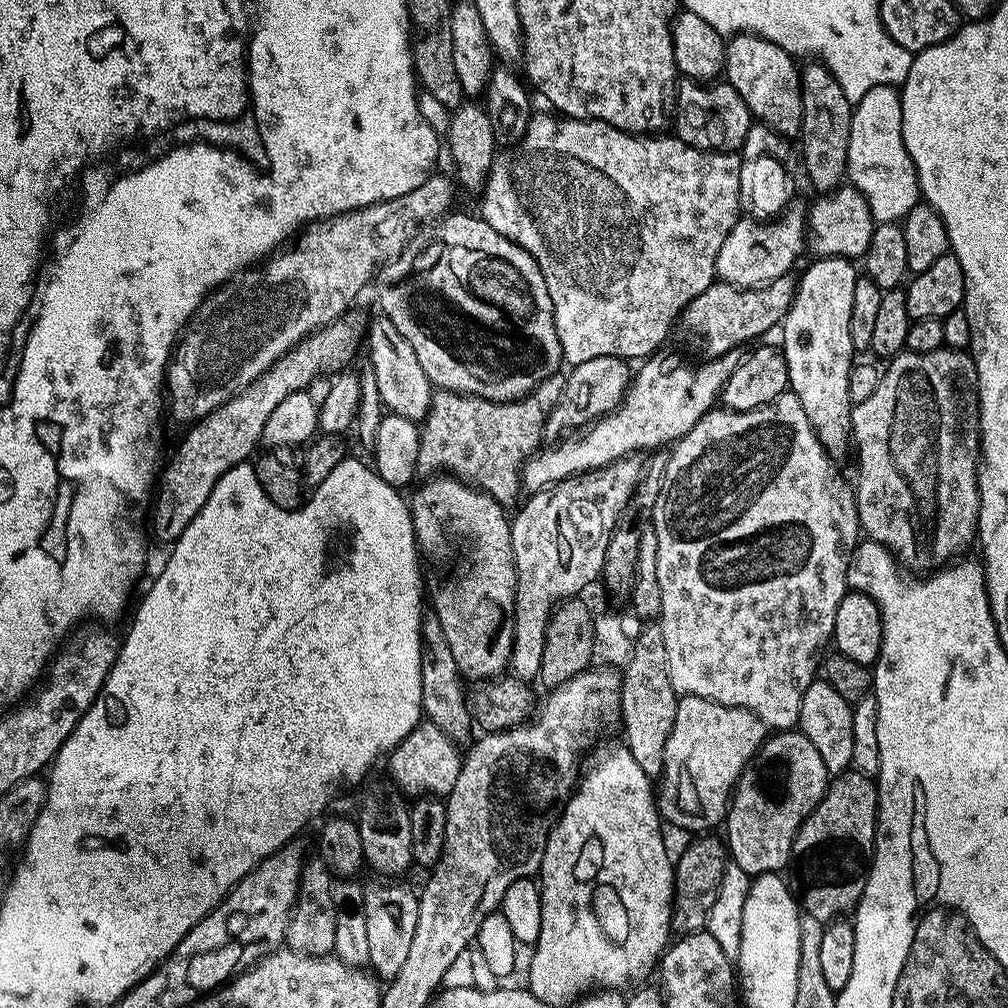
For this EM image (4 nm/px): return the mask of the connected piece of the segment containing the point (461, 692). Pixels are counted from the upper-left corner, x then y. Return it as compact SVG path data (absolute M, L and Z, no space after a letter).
M427 613L421 621L421 644L420 644L420 669L422 670L422 709L427 719L434 726L438 726L452 740L463 742L471 732L474 732L472 713L468 710L468 697L464 686L461 686L462 677L457 670L457 662L451 653L450 644L446 634L442 631L442 624L435 613Z

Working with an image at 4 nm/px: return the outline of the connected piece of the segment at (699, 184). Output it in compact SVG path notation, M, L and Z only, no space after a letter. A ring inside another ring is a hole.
M556 114L551 115L533 115L526 130L526 138L522 138L522 142L512 148L497 151L488 181L479 197L481 200L478 215L487 224L494 226L498 234L522 246L532 255L534 262L538 262L542 278L546 278L546 290L550 290L550 302L554 306L554 326L558 330L558 342L562 346L565 365L575 366L603 356L618 356L621 360L629 362L647 358L663 345L660 343L679 321L680 311L690 302L694 302L694 298L698 298L698 294L702 294L702 290L706 290L717 279L718 250L722 250L726 234L742 216L740 157L730 152L703 152L682 142L675 134L623 132L601 120L573 120L561 118ZM632 224L636 224L636 256L628 252L628 236L632 236Z

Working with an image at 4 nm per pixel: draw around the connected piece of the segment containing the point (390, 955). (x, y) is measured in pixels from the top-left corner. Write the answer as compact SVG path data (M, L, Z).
M380 882L384 884L368 884L364 890L366 898L366 931L370 958L368 964L371 971L381 981L390 982L402 970L406 957L410 954L410 945L414 943L414 930L418 930L419 895L411 892L404 882Z

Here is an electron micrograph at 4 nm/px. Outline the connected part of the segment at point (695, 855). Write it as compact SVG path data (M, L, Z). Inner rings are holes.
M704 834L693 840L696 841L674 860L672 932L680 936L689 936L691 932L701 931L707 925L714 898L718 898L726 863L726 844L723 839L715 840L712 834Z

